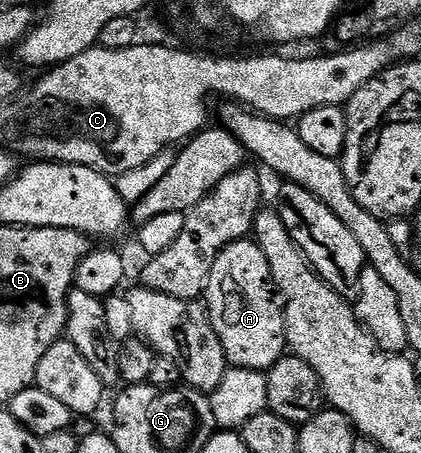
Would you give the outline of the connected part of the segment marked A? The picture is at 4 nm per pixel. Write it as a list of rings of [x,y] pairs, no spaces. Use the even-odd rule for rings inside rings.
[[[256,239],[237,240],[215,258],[203,304],[215,334],[219,334],[225,359],[232,367],[265,374],[286,355],[285,306],[273,283],[271,266],[267,266],[267,258]]]

